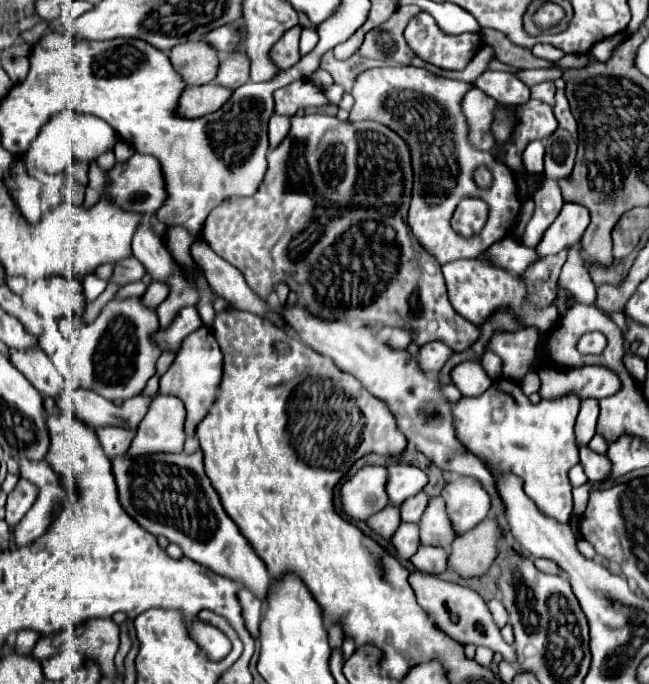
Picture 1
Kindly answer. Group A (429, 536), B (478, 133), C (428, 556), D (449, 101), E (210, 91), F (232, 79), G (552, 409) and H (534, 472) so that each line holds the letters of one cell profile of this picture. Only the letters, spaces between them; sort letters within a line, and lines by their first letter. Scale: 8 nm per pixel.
A
B
C
D
E
F
G H

